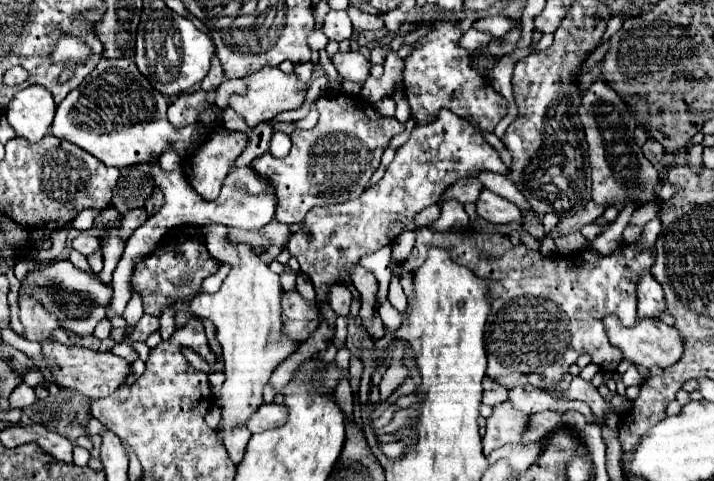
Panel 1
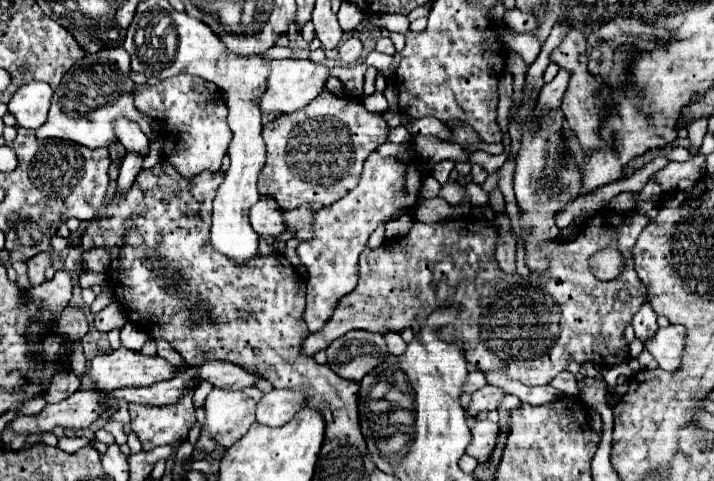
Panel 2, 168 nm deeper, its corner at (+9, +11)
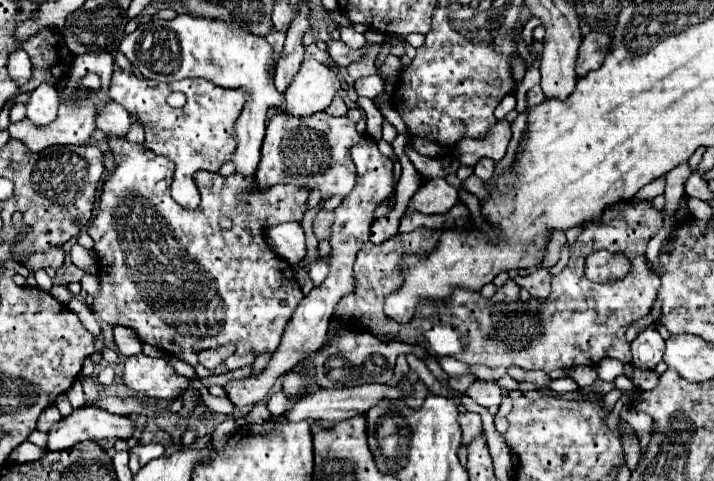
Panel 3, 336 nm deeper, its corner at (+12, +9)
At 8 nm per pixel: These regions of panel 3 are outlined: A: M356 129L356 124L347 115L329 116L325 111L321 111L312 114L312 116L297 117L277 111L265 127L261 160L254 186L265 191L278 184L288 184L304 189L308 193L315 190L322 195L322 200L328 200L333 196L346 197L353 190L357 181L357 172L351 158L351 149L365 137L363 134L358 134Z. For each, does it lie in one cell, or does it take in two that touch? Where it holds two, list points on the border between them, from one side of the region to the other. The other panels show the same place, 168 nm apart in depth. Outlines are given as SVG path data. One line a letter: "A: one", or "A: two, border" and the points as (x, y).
A: one

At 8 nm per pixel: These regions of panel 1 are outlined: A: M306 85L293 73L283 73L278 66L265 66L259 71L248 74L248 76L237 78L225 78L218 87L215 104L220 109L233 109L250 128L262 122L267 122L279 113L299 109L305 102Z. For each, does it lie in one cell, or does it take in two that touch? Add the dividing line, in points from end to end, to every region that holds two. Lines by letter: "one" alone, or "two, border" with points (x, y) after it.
A: two, border (242, 79), (244, 84), (243, 91), (233, 92), (227, 98), (225, 107)

